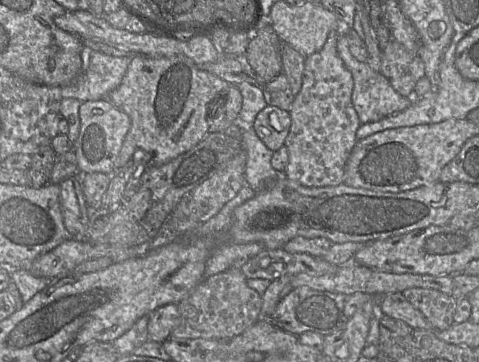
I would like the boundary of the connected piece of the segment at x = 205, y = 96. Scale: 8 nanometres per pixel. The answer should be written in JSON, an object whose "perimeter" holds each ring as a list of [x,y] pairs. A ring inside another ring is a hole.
{"perimeter":[[[133,55],[129,59],[127,72],[120,85],[102,99],[125,112],[130,118],[130,129],[123,140],[116,167],[124,166],[135,152],[139,154],[142,150],[148,154],[137,155],[137,160],[147,161],[151,165],[171,161],[193,148],[209,133],[210,104],[218,95],[225,93],[230,85],[218,76],[202,70],[192,59],[184,55],[167,57]]]}

